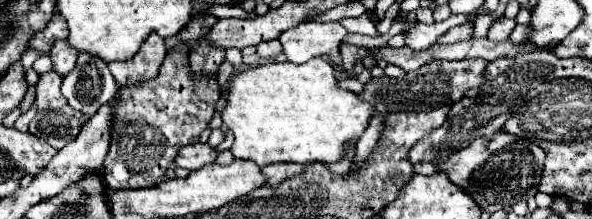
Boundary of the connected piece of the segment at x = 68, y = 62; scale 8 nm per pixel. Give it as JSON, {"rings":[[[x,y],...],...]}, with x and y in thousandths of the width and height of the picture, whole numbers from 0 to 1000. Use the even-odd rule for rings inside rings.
{"rings":[[[111,187],[91,196],[91,215],[84,233],[84,269],[91,288],[91,324],[101,333],[105,352],[125,315],[128,260],[132,260],[132,233],[125,233],[125,215],[118,215],[118,196],[111,196]]]}

